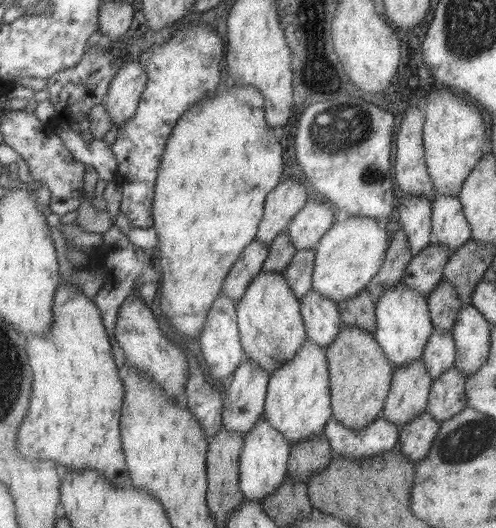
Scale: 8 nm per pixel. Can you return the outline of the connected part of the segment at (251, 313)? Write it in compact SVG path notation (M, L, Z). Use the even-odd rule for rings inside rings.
M260 272L246 286L242 297L235 303L239 342L248 360L256 362L269 375L284 362L292 359L301 343L307 338L299 310L299 299L288 287L282 272Z

